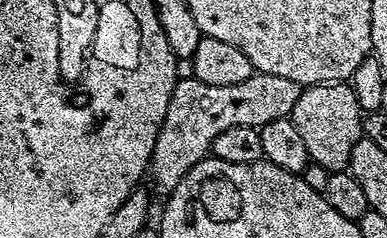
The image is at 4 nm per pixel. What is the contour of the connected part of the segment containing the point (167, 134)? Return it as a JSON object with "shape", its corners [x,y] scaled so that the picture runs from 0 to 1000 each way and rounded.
{"shape":[[[651,307],[643,336],[623,353],[530,353],[501,319],[465,324],[447,370],[406,605],[390,643],[385,752],[401,777],[398,811],[429,824],[468,773],[478,723],[499,706],[522,664],[545,647],[550,588],[592,538],[615,529],[672,534],[695,521],[695,504],[749,496],[757,437],[773,416],[775,361],[757,336],[734,336],[729,319],[695,319]]]}

